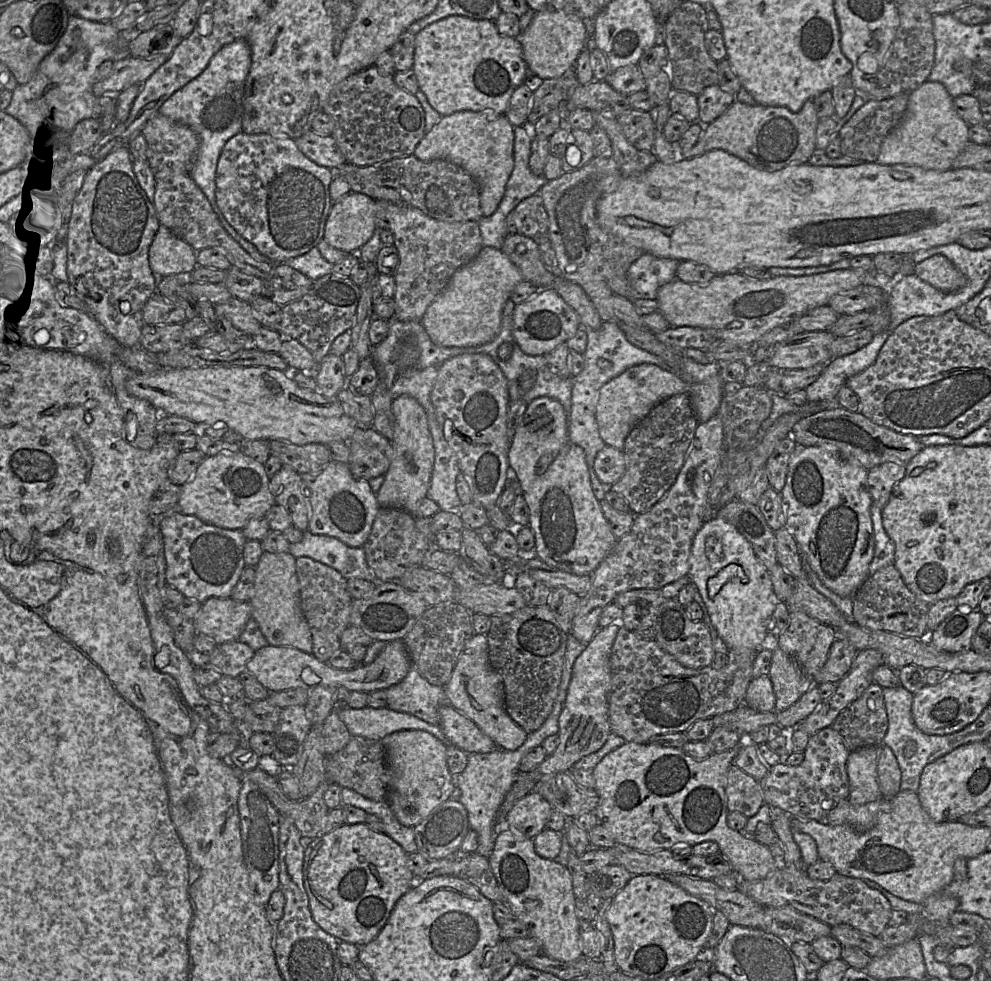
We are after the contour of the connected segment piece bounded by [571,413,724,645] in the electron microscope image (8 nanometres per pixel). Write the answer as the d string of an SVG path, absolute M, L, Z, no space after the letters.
M717 413L707 422L698 423L684 464L670 489L650 510L635 515L631 530L617 540L613 550L590 574L590 588L585 595L581 595L579 607L571 624L571 634L581 644L588 645L592 640L595 633L600 629L598 622L603 609L608 604L614 603L614 599L618 594L633 589L661 589L665 585L689 574L693 539L704 523L703 511L707 494L715 473L721 464L723 452L723 424Z

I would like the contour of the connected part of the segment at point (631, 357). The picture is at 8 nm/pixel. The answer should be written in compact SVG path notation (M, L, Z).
M617 320L603 322L598 330L584 329L587 333L587 346L583 353L584 368L573 378L568 434L570 444L580 446L585 452L591 486L595 497L600 502L605 500L605 494L608 488L599 481L594 470L595 457L606 446L600 437L596 421L596 405L601 387L611 379L622 374L626 369L635 365L648 363L665 369L668 369L668 367L658 356L631 344L626 339Z

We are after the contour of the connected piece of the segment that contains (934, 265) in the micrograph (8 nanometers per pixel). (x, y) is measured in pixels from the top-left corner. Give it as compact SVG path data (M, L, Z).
M940 254L915 264L913 274L943 292L957 291L967 283L965 275Z

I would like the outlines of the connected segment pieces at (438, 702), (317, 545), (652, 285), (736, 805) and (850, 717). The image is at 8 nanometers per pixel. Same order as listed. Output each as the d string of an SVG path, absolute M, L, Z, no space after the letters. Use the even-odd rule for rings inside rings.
M411 665L406 677L386 689L387 708L439 725L439 708L445 700L444 687L432 685Z
M304 531L300 542L290 543L289 552L296 558L305 556L330 566L347 580L360 578L377 582L363 547L348 546L335 537Z
M644 253L627 270L629 299L656 299L660 287L676 278L678 260Z
M735 764L728 770L725 794L729 812L740 812L748 818L764 804L759 781Z
M875 682L835 719L831 727L850 751L882 745L888 729L883 688Z

